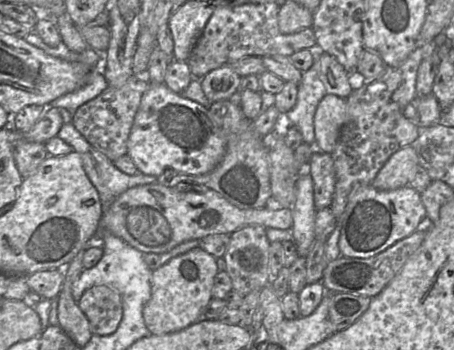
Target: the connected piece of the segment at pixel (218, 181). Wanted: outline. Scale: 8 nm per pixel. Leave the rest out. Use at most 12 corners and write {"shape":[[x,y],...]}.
{"shape":[[212,103],[226,133],[221,162],[203,175],[167,169],[157,182],[217,192],[239,209],[271,197],[269,153],[240,106]]}

